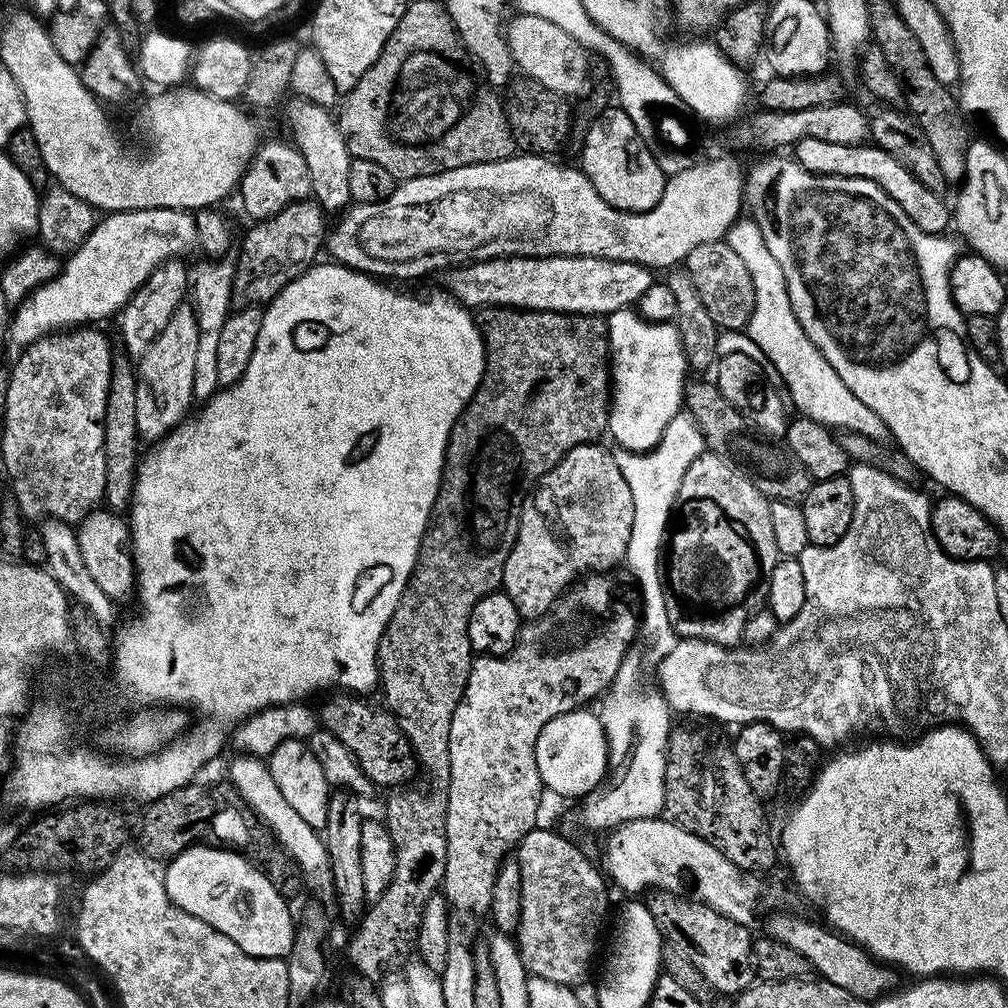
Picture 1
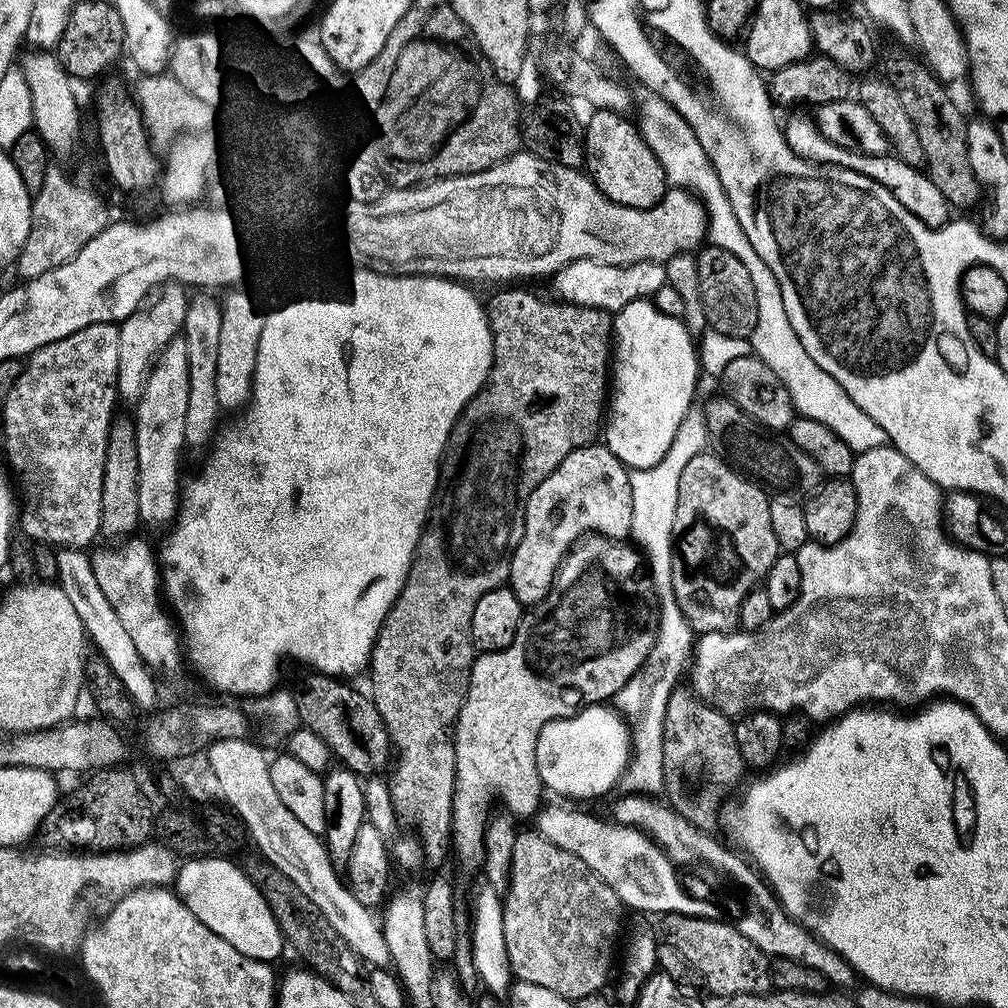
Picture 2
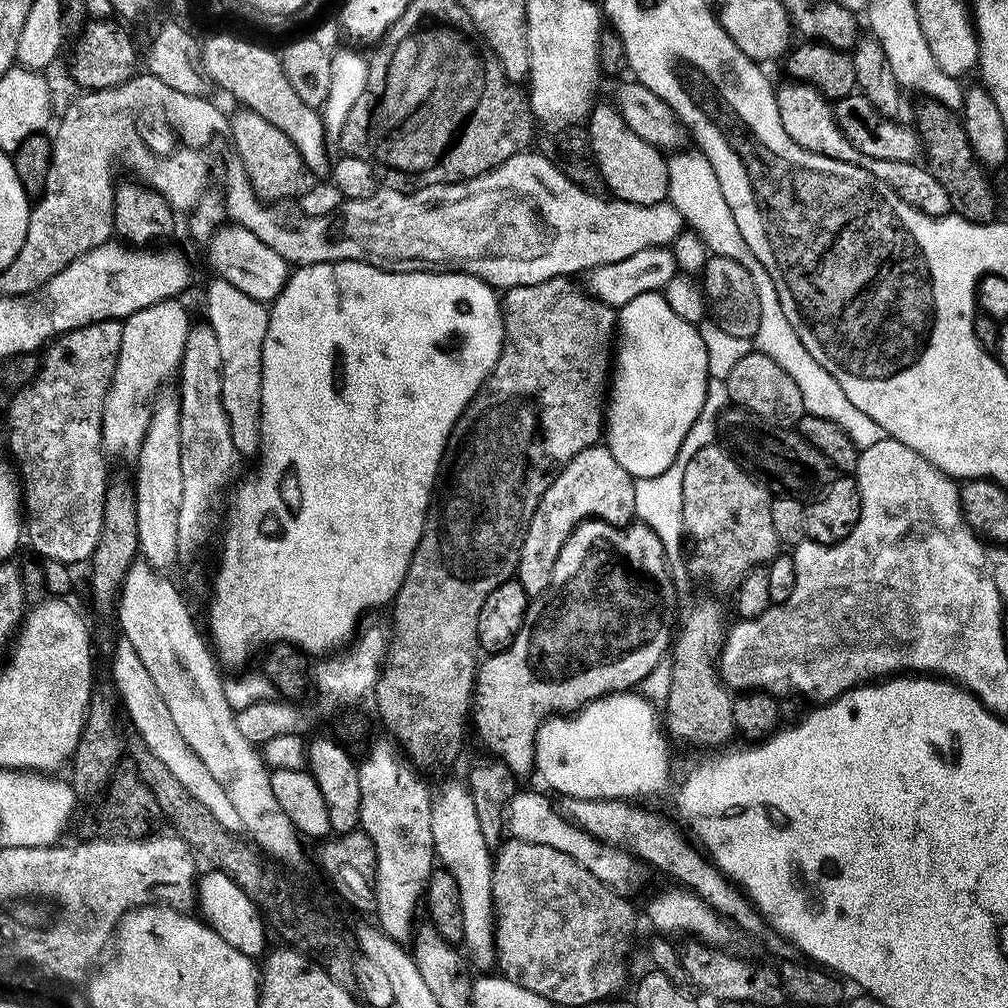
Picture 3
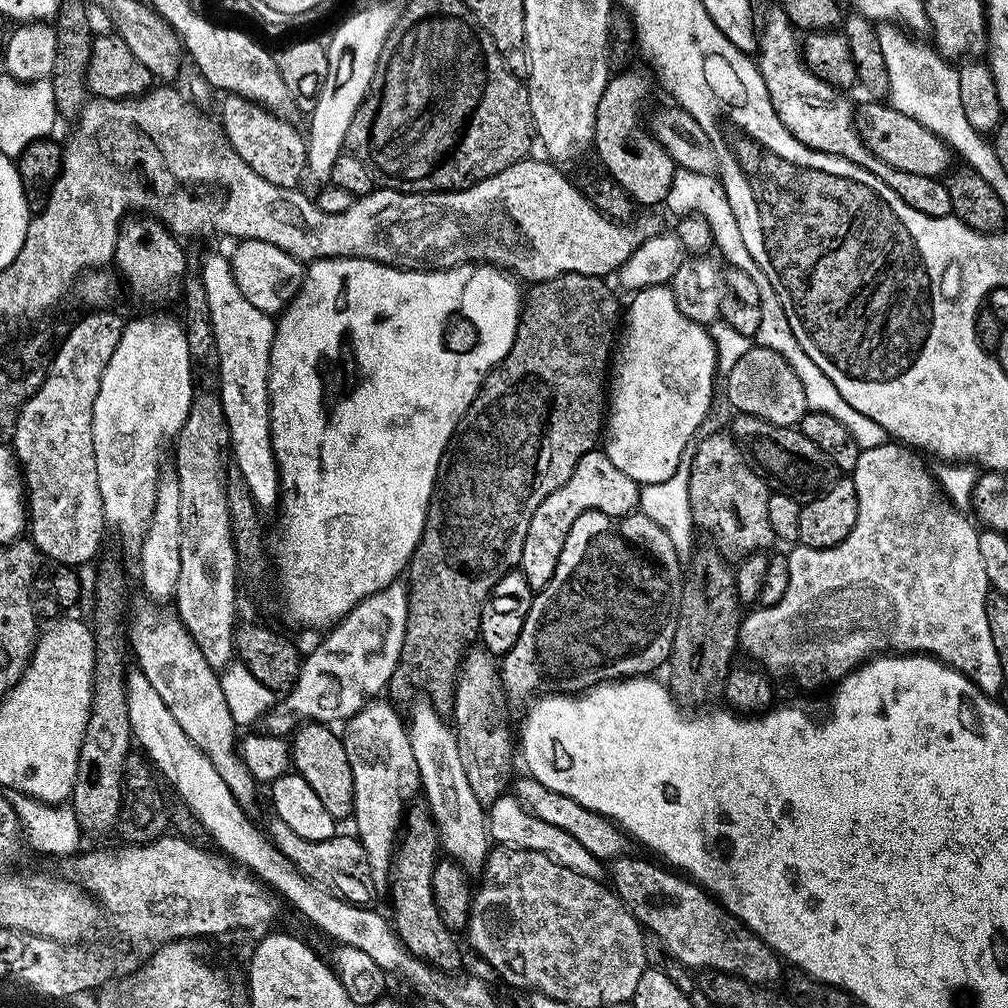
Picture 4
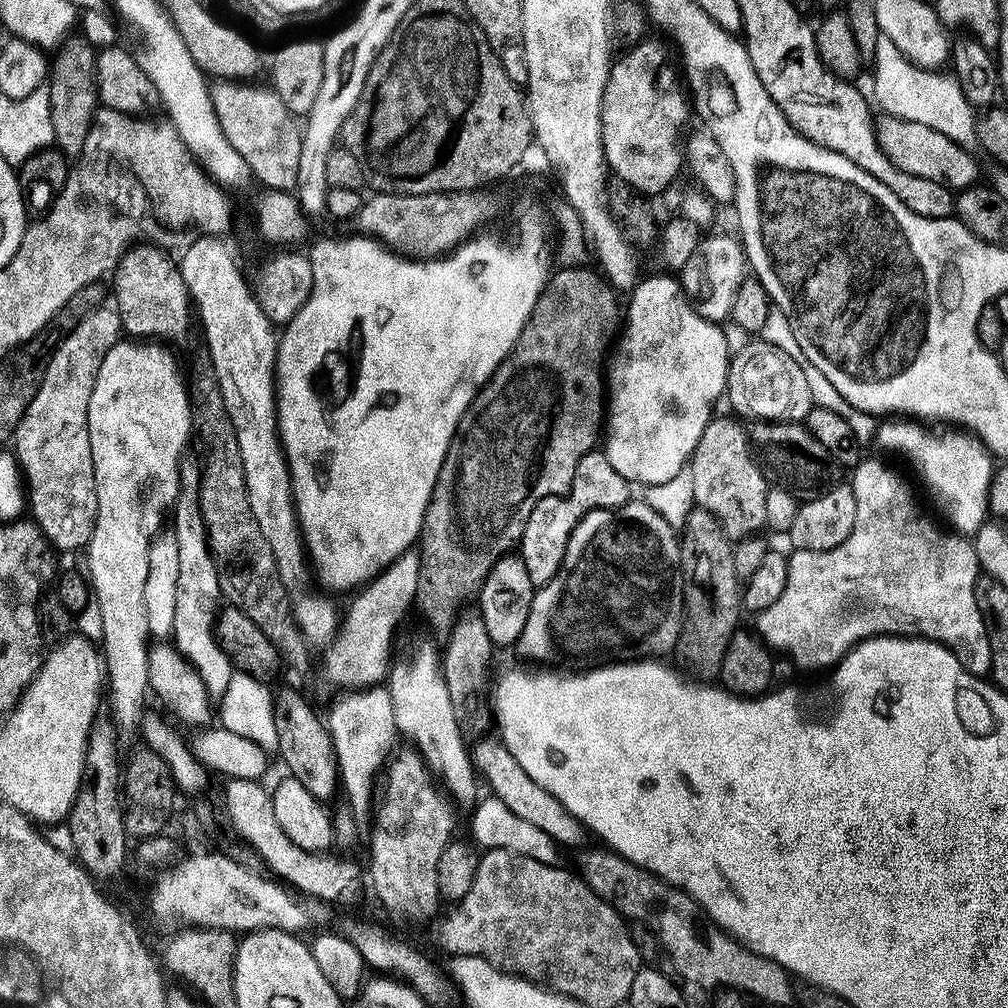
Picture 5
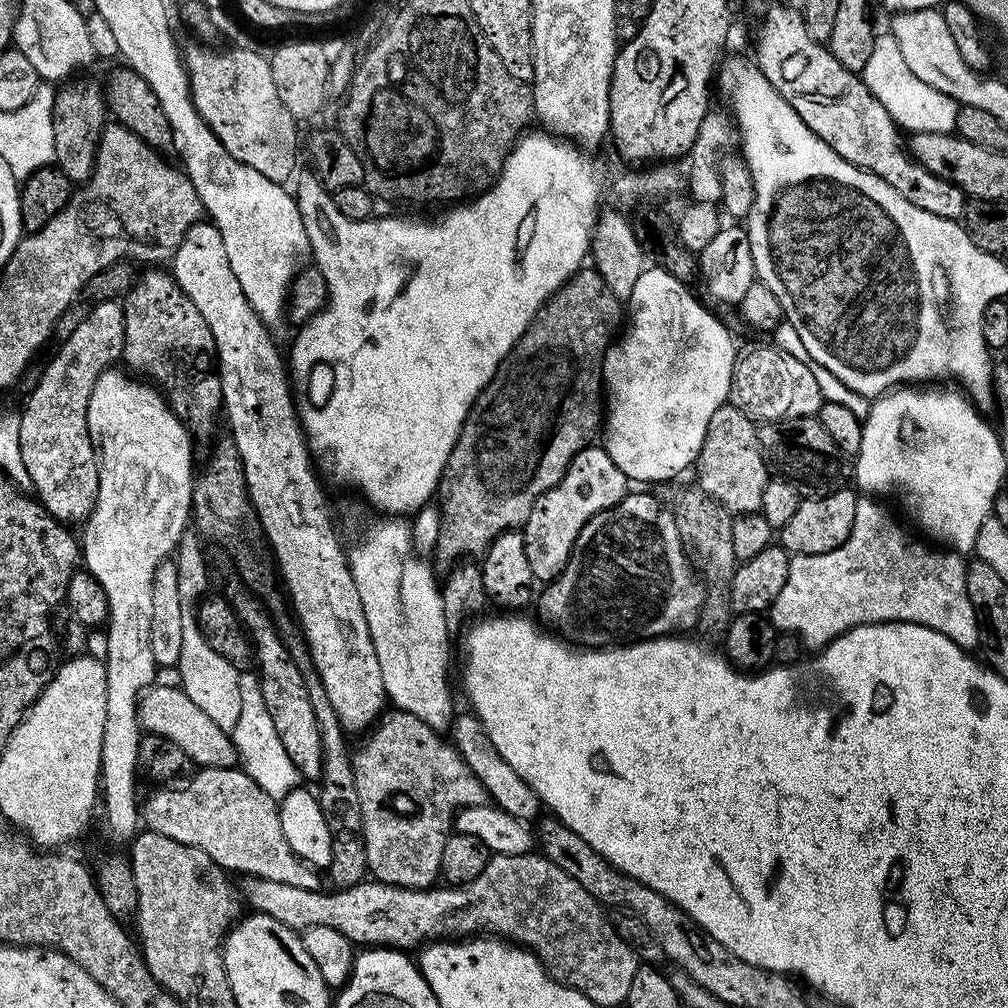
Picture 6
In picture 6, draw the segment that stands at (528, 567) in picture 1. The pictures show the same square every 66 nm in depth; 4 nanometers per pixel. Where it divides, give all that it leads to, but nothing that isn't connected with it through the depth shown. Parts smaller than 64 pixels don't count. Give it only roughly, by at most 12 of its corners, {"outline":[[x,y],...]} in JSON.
{"outline":[[604,446],[570,462],[524,523],[537,581],[564,569],[582,526],[630,491]]}

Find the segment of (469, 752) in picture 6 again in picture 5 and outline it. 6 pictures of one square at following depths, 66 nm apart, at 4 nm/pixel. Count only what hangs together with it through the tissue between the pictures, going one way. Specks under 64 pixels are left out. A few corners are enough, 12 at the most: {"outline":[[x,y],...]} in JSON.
{"outline":[[499,738],[470,751],[473,767],[518,818],[561,846],[589,843],[584,824],[542,790]]}

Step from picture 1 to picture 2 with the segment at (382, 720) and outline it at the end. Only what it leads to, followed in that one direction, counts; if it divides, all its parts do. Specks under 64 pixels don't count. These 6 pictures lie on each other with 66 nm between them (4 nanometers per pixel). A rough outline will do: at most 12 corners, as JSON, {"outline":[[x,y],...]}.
{"outline":[[311,670],[294,686],[301,725],[357,776],[394,745],[371,695]]}

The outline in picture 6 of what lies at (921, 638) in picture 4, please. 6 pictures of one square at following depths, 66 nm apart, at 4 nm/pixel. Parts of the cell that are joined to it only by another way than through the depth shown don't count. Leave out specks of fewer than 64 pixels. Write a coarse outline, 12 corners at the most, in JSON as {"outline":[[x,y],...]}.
{"outline":[[876,498],[792,556],[770,619],[812,650],[863,624],[980,643],[959,552]]}

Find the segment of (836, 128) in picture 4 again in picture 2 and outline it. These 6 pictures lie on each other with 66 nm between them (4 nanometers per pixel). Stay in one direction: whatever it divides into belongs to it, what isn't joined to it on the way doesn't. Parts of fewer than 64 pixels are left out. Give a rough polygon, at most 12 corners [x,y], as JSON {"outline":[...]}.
{"outline":[[807,111],[782,127],[790,150],[815,164],[849,168],[886,186],[926,226],[954,209],[927,171],[895,154],[834,146]]}

